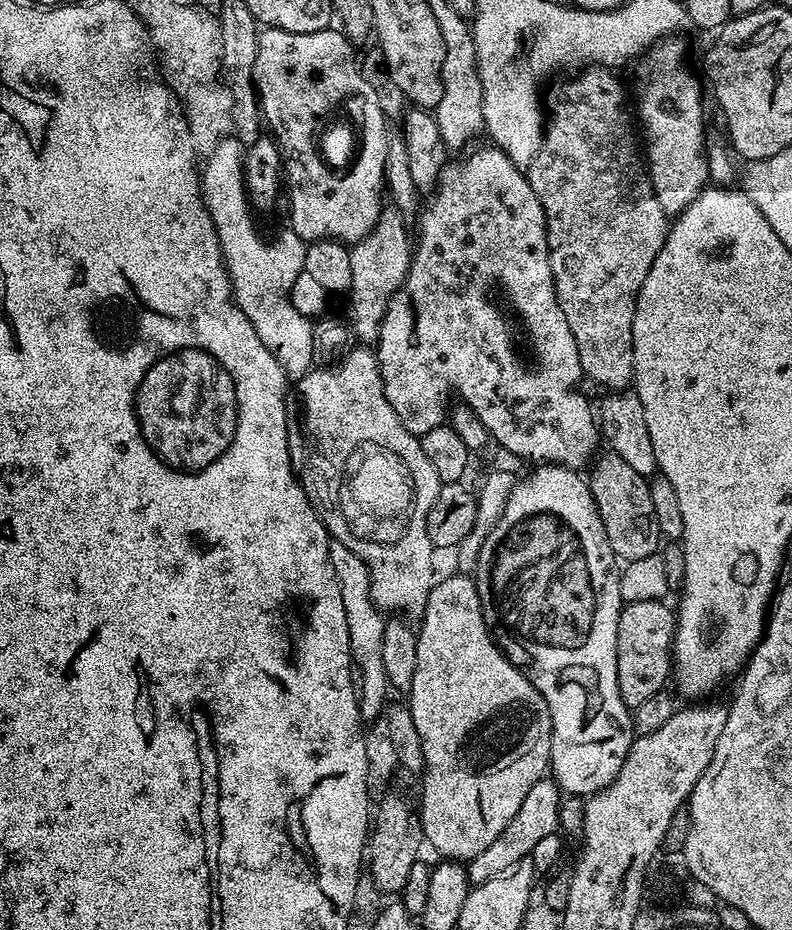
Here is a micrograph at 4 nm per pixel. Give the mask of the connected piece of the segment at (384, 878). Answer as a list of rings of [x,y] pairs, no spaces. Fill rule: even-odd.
[[[387,794],[378,801],[378,807],[374,812],[374,823],[370,828],[370,839],[366,845],[366,868],[372,871],[372,880],[384,892],[393,892],[399,894],[404,891],[406,886],[406,877],[410,874],[410,866],[414,866],[418,862],[416,856],[420,852],[420,844],[425,843],[424,831],[420,825],[420,817],[415,811],[408,809],[408,804],[400,796]]]

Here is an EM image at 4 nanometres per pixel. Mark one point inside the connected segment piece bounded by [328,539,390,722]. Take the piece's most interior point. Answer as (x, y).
(366, 622)

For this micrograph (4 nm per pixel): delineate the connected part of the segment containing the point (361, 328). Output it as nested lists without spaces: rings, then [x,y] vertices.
[[[384,206],[380,209],[380,217],[374,226],[374,230],[370,230],[370,234],[366,234],[366,238],[355,241],[350,248],[350,278],[352,286],[350,289],[350,297],[352,296],[352,320],[350,319],[350,328],[354,333],[355,339],[360,342],[376,342],[380,339],[380,327],[382,326],[382,318],[386,314],[386,306],[390,302],[390,298],[398,290],[398,286],[402,286],[402,282],[408,273],[408,267],[412,261],[413,241],[408,240],[409,227],[406,225],[402,214],[393,206]]]

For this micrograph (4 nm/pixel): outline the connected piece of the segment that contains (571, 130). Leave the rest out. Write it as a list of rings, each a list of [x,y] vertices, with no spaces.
[[[593,66],[575,73],[573,80],[564,80],[546,92],[546,123],[544,137],[534,158],[526,166],[526,175],[534,194],[538,194],[538,202],[542,202],[544,221],[548,231],[548,257],[552,267],[552,277],[556,287],[558,306],[562,306],[562,314],[566,314],[566,326],[570,326],[570,334],[574,334],[574,342],[578,346],[580,371],[596,384],[601,384],[606,390],[624,390],[632,384],[634,370],[634,350],[632,349],[632,327],[634,326],[634,310],[636,299],[642,290],[642,282],[646,282],[646,274],[650,274],[650,266],[654,266],[654,258],[658,258],[658,250],[668,237],[670,217],[664,213],[662,206],[658,206],[658,198],[652,189],[652,178],[648,175],[642,148],[636,145],[638,132],[634,127],[634,116],[630,111],[630,104],[624,101],[624,88],[616,76],[611,76],[609,69],[604,66]]]

